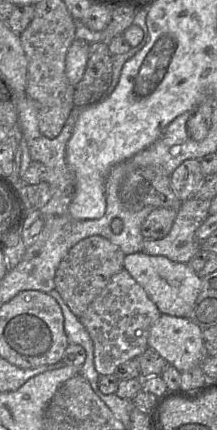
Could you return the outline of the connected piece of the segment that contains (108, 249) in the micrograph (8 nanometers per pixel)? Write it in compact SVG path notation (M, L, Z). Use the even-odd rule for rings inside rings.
M93 235L74 245L61 260L54 278L55 289L78 318L102 292L110 279L123 269L125 254L108 239Z

